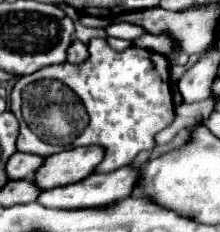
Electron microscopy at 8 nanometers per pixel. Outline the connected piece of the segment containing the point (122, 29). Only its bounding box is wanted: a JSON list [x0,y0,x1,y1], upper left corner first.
[107,22,145,40]

